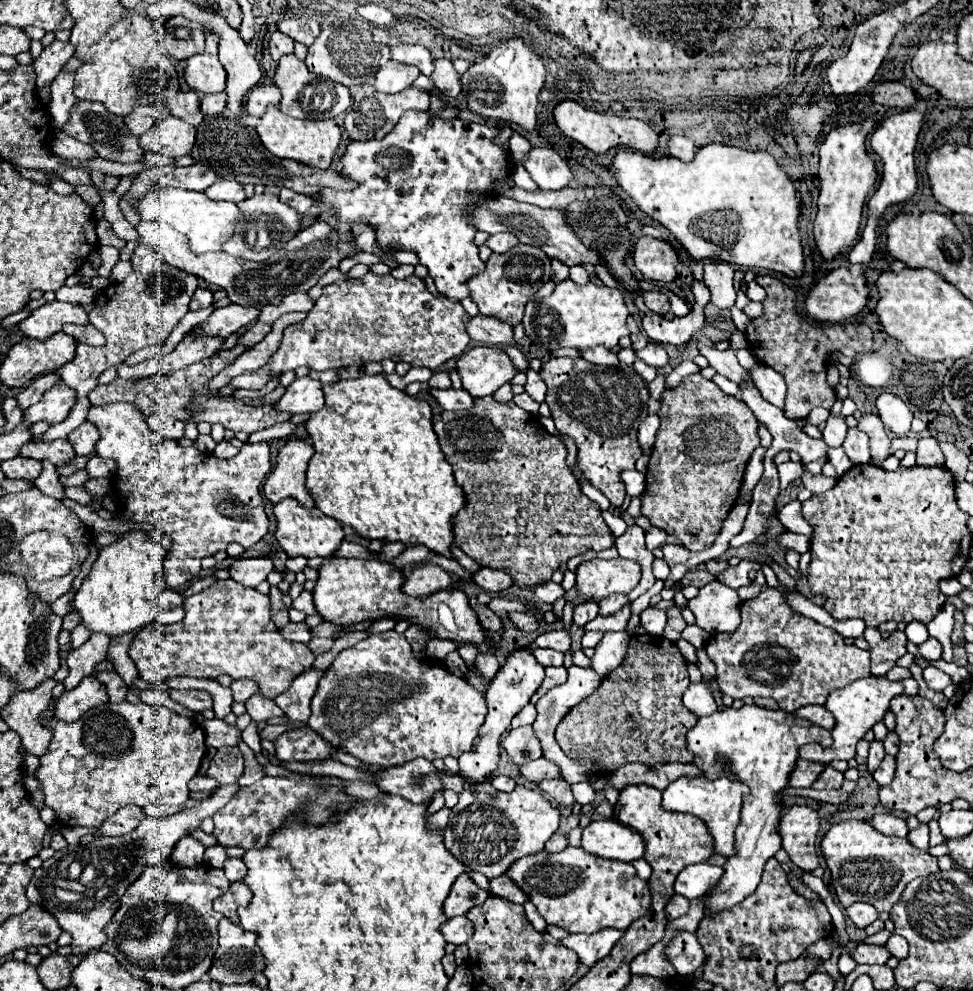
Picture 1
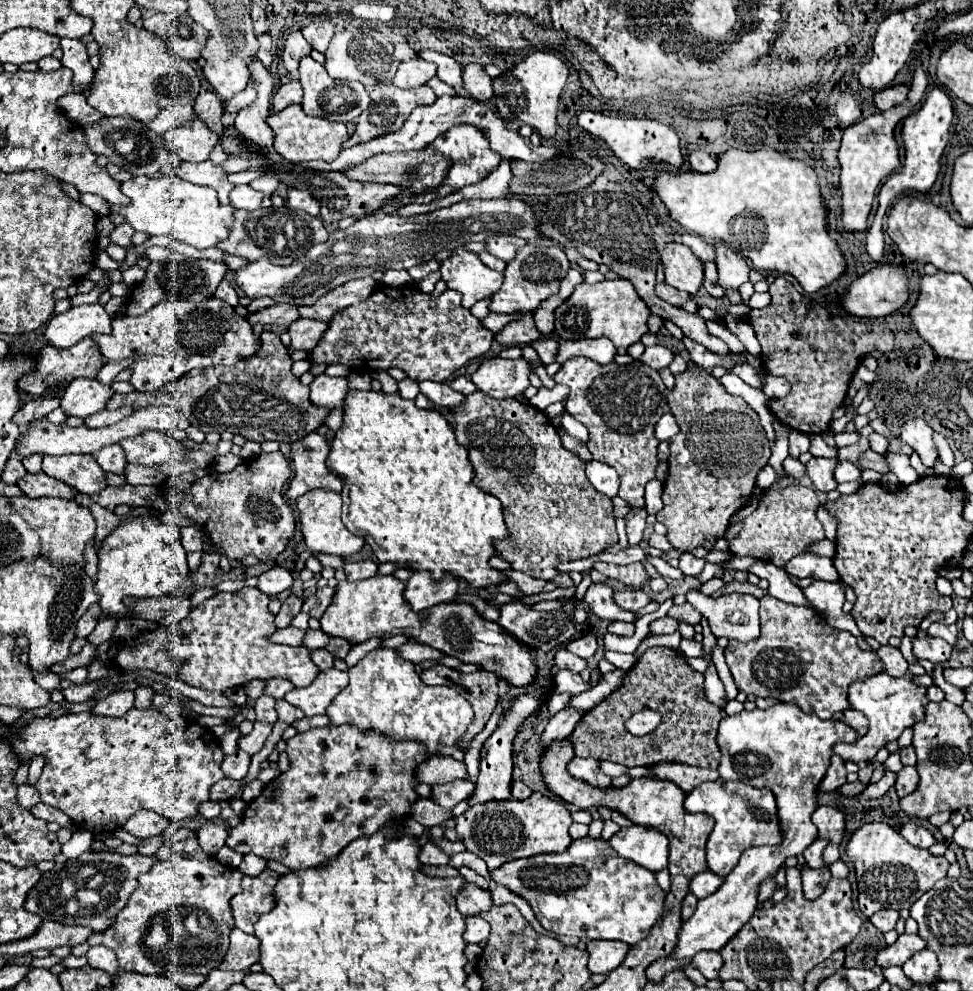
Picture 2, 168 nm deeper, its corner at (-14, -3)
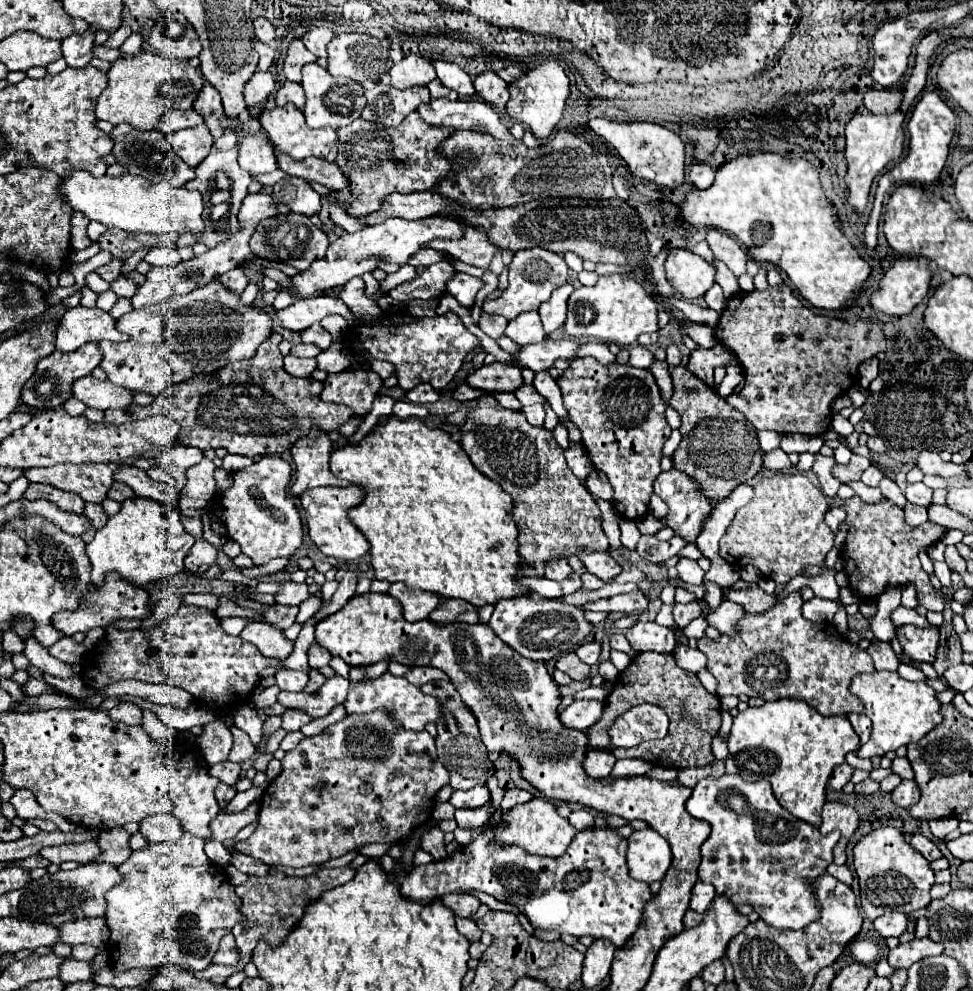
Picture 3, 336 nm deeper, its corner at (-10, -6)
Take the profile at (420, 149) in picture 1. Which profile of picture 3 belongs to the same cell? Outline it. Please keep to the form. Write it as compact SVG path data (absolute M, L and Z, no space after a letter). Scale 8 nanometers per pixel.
M456 273L454 279L448 281L448 293L454 295L460 301L460 305L468 309L474 305L474 299L480 287L482 287L482 281L476 277L470 277L468 273Z

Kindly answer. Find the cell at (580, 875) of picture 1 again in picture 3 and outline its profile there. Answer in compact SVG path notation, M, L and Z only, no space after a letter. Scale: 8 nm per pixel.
M494 829L484 831L482 835L474 837L468 845L458 847L454 853L450 853L442 861L432 861L428 865L416 865L402 881L400 881L400 893L402 897L418 903L432 903L434 899L440 899L448 893L468 893L468 891L482 891L498 901L506 901L516 905L528 921L536 929L546 931L560 931L570 933L574 937L580 935L592 935L596 939L608 939L616 947L622 947L638 929L644 905L650 901L652 893L646 883L636 881L628 875L626 867L626 837L616 833L614 829L586 829L580 831L572 843L568 845L566 853L560 857L538 857L530 855L524 849L518 849L516 845L500 845L494 839Z

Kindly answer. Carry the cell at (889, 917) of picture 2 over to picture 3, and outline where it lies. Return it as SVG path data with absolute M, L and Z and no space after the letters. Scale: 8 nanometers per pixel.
M886 913L874 921L874 927L880 931L882 937L900 937L908 929L908 915L906 913Z

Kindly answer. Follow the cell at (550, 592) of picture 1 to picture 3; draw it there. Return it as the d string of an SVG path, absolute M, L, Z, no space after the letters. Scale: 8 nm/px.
M558 557L556 561L548 561L548 563L546 563L546 573L544 573L544 577L554 579L554 581L562 581L570 571L572 571L572 569L570 569L570 565L568 565L568 559Z

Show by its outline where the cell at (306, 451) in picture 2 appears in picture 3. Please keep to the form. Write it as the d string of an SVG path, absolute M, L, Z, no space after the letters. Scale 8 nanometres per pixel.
M314 427L306 437L298 439L290 451L296 463L296 481L292 485L294 495L324 485L334 485L334 487L350 485L348 481L336 479L330 473L330 453L334 451L334 447L328 435L318 427Z

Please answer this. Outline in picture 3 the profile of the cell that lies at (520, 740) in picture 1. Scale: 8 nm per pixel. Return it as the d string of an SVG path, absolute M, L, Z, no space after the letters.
M574 701L568 709L560 713L560 719L570 729L582 729L586 731L602 717L604 705L598 701Z

